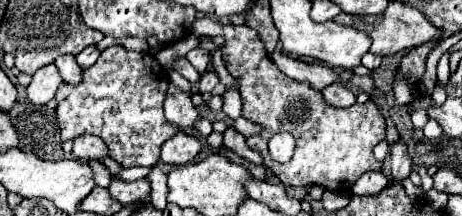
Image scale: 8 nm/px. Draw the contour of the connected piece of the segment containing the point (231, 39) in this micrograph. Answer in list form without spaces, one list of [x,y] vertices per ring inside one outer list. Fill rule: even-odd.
[[[201,18],[195,20],[195,28],[199,28],[199,36],[223,36],[225,46],[221,52],[225,68],[239,82],[243,102],[241,116],[261,126],[261,132],[249,136],[247,144],[263,154],[265,168],[269,168],[285,186],[317,184],[331,192],[345,192],[347,184],[353,186],[363,172],[381,170],[381,164],[373,156],[373,148],[385,138],[385,118],[371,100],[349,108],[329,106],[323,102],[319,90],[313,90],[307,82],[287,78],[271,62],[259,34],[249,26],[233,26]],[[277,132],[291,132],[297,142],[293,158],[285,164],[273,162],[267,152],[267,142]]]

